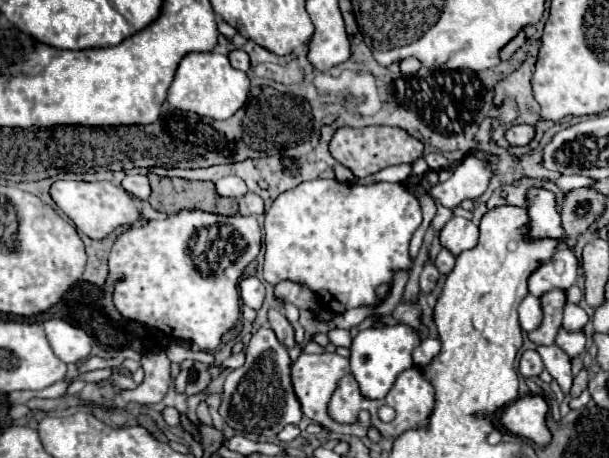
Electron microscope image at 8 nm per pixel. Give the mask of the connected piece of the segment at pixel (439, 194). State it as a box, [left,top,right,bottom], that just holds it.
[429,151,495,207]

